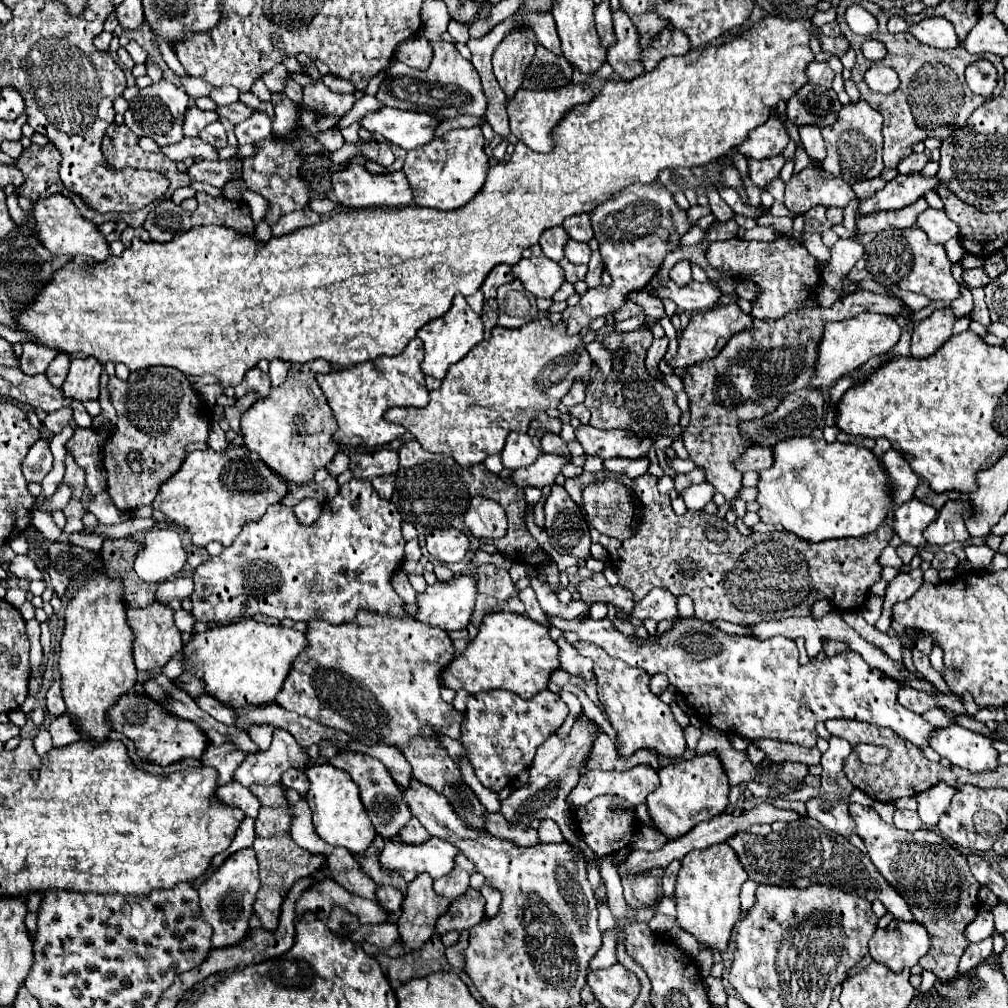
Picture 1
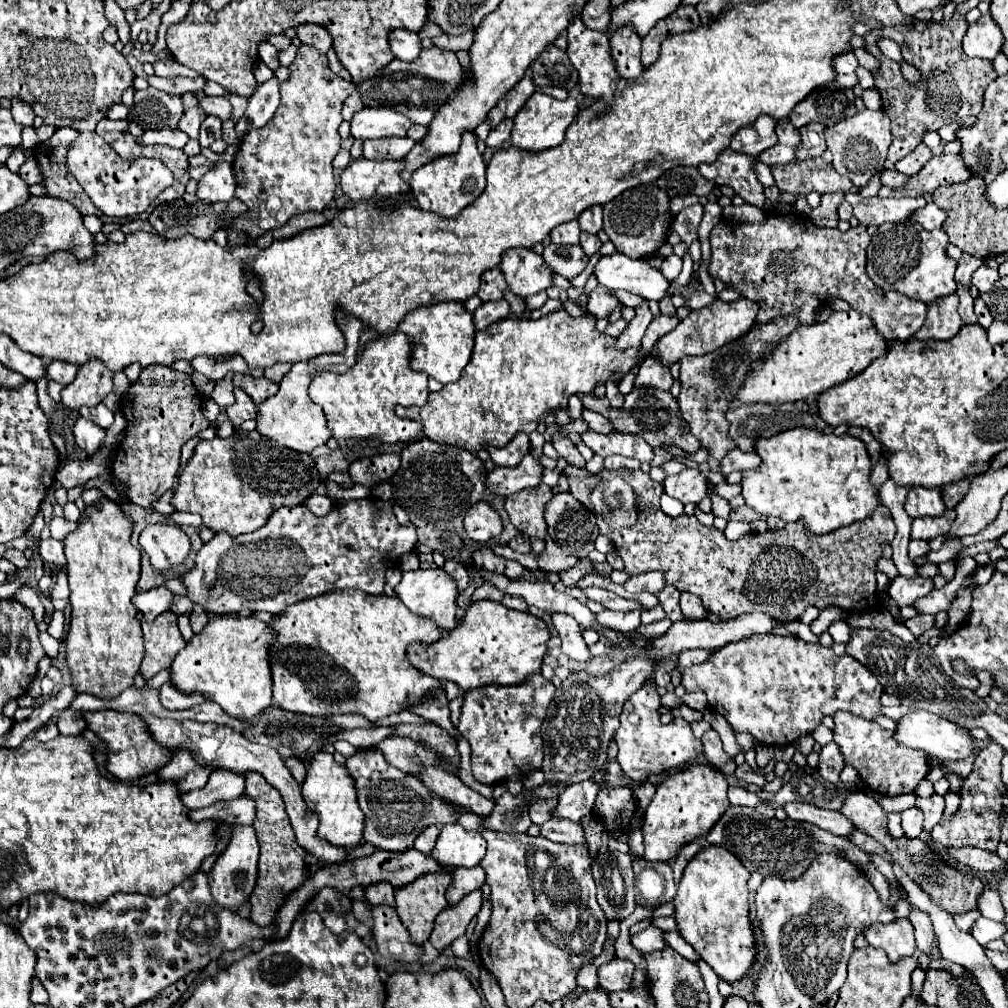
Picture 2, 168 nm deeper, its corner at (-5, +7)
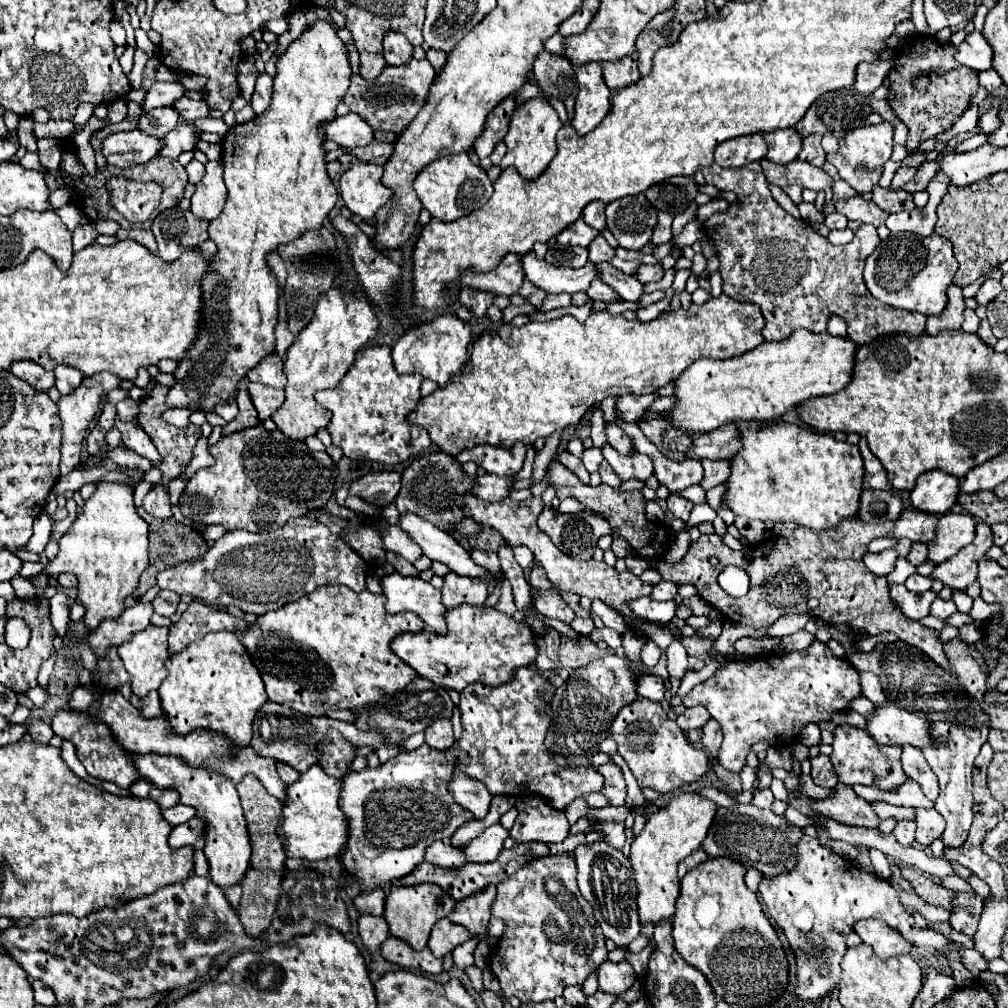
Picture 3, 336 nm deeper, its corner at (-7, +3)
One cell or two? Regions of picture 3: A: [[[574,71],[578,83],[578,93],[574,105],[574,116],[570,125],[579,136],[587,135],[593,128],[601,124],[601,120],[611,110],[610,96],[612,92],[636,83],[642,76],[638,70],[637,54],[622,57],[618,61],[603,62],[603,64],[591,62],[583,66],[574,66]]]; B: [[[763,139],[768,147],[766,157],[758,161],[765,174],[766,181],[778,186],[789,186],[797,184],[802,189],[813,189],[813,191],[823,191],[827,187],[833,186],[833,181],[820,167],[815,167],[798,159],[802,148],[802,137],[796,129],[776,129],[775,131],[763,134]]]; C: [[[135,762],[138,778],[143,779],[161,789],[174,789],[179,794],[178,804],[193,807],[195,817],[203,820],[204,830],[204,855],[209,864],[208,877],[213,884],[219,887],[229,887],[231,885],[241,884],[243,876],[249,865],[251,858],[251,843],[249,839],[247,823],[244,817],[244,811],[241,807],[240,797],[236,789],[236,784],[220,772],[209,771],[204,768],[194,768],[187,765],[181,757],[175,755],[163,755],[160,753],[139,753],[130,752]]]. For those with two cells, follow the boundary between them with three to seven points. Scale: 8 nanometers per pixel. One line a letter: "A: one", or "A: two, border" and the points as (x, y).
A: two, border (601, 64), (602, 79), (611, 92)
B: two, border (765, 158), (780, 164), (797, 159)
C: one

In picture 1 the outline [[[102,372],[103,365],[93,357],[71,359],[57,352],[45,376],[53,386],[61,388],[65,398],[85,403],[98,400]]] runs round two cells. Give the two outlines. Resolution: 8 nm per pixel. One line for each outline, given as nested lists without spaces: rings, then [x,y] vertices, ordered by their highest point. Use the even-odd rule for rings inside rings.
[[[57,352],[55,358],[50,362],[46,369],[45,376],[47,380],[56,388],[61,388],[71,366],[71,357],[64,352]]]
[[[93,357],[71,359],[68,375],[61,387],[63,395],[78,403],[98,400],[102,372],[103,365]]]

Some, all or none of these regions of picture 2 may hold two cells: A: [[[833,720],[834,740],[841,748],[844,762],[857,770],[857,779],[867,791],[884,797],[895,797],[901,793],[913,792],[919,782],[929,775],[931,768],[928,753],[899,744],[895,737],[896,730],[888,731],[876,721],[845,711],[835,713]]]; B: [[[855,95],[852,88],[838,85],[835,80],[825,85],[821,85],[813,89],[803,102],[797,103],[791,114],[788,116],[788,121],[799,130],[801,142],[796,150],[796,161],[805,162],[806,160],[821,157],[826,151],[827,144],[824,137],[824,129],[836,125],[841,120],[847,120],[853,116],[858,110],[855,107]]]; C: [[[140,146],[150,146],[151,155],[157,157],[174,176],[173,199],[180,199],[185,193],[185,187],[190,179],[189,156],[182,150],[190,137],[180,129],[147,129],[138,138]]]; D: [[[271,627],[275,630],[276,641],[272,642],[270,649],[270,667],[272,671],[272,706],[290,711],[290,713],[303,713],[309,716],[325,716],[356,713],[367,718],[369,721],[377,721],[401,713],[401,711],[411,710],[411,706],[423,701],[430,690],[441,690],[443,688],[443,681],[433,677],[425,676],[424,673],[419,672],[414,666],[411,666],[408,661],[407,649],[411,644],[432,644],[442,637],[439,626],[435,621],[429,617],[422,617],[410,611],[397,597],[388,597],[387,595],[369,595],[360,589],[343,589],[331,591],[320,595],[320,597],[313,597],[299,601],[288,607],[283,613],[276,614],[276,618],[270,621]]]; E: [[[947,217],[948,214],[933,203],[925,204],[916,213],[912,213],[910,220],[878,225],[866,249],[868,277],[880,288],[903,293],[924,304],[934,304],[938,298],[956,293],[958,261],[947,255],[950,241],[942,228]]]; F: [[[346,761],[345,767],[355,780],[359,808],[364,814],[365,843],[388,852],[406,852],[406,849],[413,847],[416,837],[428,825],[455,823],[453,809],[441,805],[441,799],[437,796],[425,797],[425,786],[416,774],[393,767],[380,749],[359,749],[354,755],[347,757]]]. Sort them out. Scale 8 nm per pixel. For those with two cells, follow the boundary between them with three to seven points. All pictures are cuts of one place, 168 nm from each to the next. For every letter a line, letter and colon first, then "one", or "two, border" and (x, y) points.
A: one
B: two, border (826, 127), (820, 123), (807, 123), (798, 129)
C: two, border (152, 144), (161, 144), (181, 150)
D: one
E: two, border (910, 220), (918, 221), (927, 230), (941, 228)
F: one

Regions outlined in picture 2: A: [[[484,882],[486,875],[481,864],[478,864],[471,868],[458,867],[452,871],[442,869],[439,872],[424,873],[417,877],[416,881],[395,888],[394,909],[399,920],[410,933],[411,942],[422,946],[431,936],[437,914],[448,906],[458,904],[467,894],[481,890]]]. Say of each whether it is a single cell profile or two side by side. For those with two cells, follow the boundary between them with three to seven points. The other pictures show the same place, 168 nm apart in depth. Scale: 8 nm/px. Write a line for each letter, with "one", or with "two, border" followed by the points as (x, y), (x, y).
A: two, border (450, 871), (450, 880), (445, 890), (445, 898), (448, 905)

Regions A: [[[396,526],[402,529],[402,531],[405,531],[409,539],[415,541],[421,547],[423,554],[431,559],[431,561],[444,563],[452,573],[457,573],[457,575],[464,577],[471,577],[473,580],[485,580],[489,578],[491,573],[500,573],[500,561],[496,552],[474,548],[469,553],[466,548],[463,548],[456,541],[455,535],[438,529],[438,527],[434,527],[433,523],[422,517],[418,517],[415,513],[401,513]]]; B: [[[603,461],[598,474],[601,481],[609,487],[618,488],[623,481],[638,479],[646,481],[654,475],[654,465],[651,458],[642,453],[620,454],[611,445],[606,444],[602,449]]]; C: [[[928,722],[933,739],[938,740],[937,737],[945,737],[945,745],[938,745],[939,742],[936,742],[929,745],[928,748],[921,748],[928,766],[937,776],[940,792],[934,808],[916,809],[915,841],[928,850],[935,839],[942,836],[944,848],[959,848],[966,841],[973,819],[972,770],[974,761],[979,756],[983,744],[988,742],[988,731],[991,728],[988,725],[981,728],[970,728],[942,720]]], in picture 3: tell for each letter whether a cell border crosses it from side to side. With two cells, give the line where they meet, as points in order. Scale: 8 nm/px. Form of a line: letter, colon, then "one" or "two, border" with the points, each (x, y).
A: two, border (470, 553), (470, 558), (476, 564), (482, 566), (489, 574)
B: two, border (605, 458), (612, 470), (621, 482)
C: two, border (934, 807), (945, 824), (942, 835)

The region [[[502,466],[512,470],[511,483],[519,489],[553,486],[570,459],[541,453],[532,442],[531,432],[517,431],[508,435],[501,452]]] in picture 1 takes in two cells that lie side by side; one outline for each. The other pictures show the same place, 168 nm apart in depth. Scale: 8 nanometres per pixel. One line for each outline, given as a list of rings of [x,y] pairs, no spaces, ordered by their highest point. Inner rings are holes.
[[[517,431],[508,435],[501,452],[502,466],[508,470],[518,471],[527,468],[540,456],[541,450],[534,446],[531,432]]]
[[[540,453],[540,456],[527,468],[520,468],[513,471],[509,476],[511,483],[518,486],[519,489],[528,488],[544,488],[545,486],[553,486],[556,477],[561,473],[570,459],[551,454]]]

